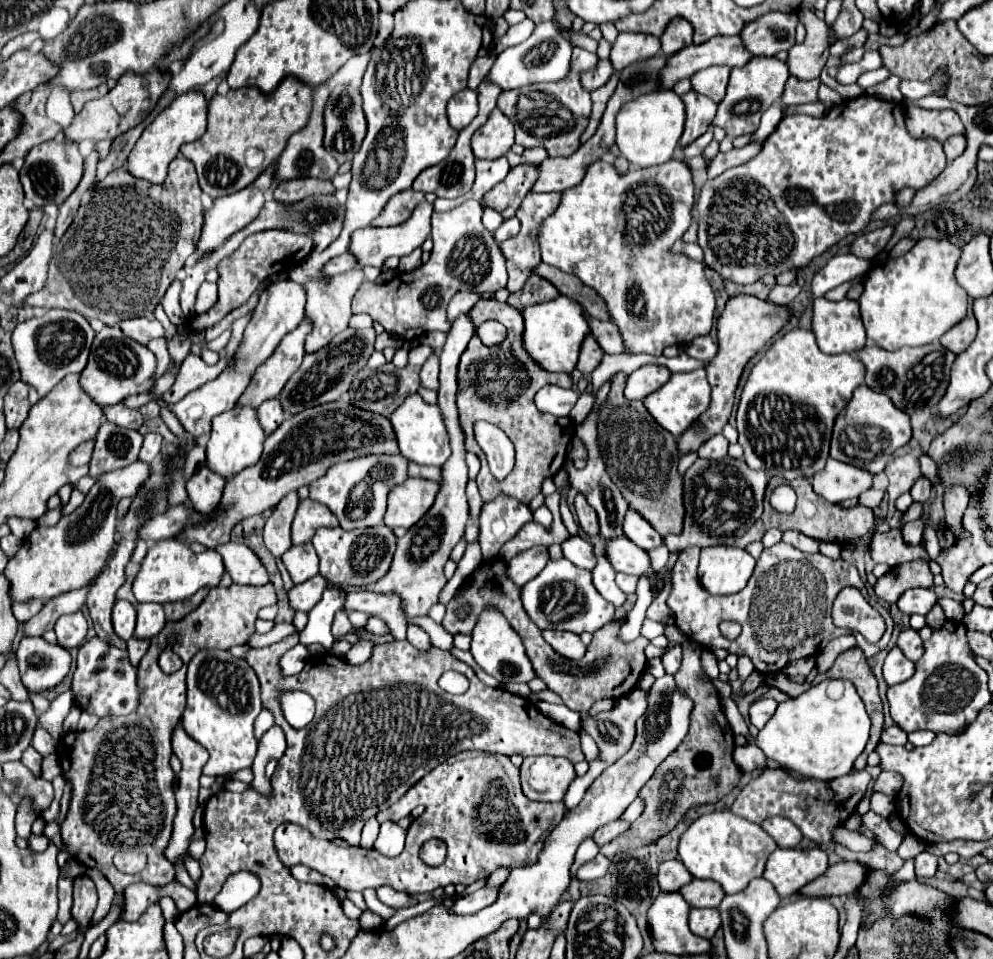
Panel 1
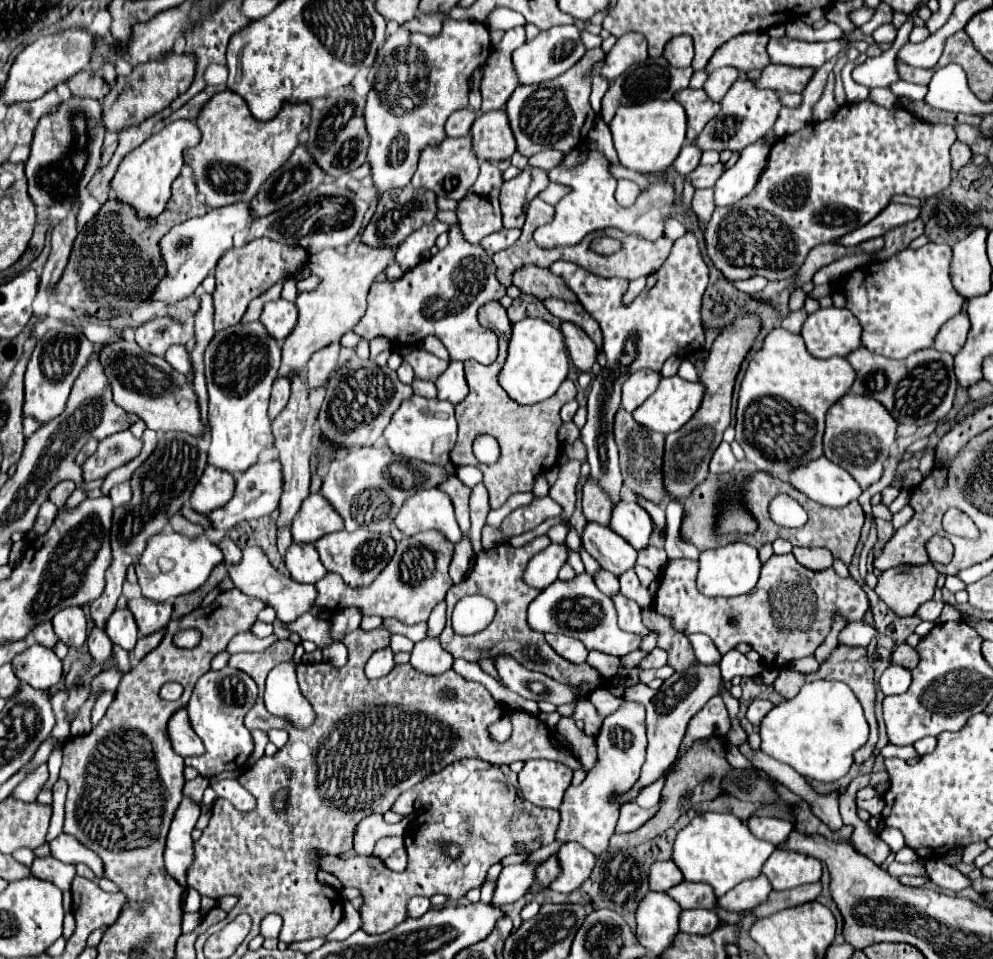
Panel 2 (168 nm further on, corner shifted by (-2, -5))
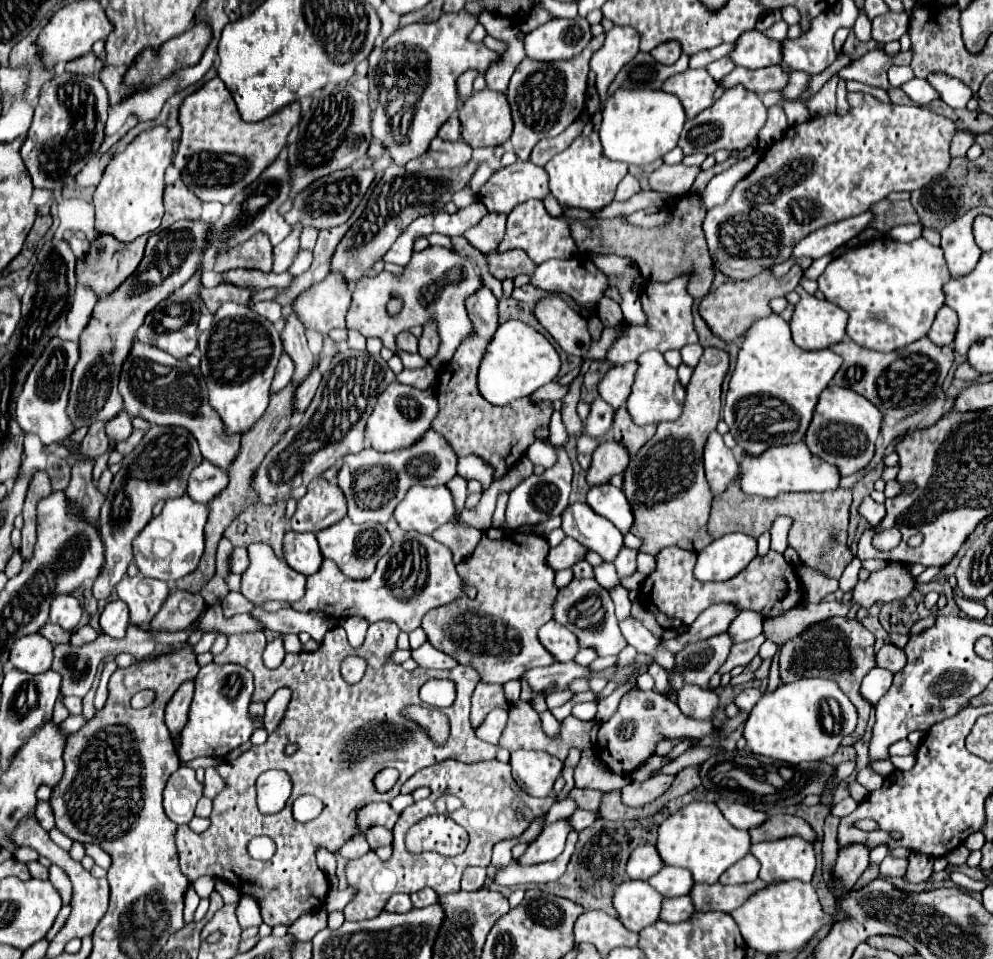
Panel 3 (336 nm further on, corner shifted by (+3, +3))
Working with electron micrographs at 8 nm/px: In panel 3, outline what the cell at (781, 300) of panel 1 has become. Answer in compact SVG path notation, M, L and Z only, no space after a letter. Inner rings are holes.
M890 237L870 239L840 257L834 257L824 273L818 277L818 289L824 293L826 301L842 307L848 313L846 335L860 347L876 351L892 351L922 339L934 321L936 311L944 305L942 285L950 279L946 259L940 247L930 245L924 237L912 243L900 243Z

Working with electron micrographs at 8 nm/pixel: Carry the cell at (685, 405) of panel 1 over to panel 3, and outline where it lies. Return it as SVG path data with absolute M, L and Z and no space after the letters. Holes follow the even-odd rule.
M646 351L638 359L638 369L634 375L632 391L626 401L626 409L630 411L634 423L638 425L648 425L648 423L660 423L660 421L672 421L680 417L684 405L684 387L678 381L676 369L672 369L662 353L658 351Z

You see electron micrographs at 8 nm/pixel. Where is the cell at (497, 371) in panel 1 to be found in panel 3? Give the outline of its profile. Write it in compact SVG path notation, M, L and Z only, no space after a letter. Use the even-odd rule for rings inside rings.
M482 285L474 295L466 299L466 311L472 321L472 335L460 343L452 361L448 361L438 371L434 391L440 411L432 421L432 429L450 441L458 457L470 453L482 457L488 465L494 467L494 479L500 479L536 441L534 431L550 423L552 403L532 403L530 397L524 397L504 407L488 405L488 401L476 391L476 365L480 363L480 355L484 355L484 347L490 343L494 331L498 329L498 301L492 291Z

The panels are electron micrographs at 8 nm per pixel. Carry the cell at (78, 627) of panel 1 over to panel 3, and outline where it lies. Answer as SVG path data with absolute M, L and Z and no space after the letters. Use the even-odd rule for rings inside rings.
M58 595L50 603L50 621L72 631L82 617L82 607L72 595Z

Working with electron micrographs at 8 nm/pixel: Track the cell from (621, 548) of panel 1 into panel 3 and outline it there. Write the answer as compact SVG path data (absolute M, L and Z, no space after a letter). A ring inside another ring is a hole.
M572 503L562 513L562 529L568 537L602 555L604 561L614 561L622 547L622 533L596 515L586 503Z

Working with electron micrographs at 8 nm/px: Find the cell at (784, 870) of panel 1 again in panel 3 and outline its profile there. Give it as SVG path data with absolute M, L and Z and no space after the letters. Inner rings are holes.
M798 835L756 843L750 853L760 861L760 879L766 883L780 879L800 879L810 883L816 867L812 843Z

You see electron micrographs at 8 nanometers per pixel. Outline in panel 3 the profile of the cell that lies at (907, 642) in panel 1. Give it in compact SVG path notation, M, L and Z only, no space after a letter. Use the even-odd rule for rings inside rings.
M886 643L878 653L876 653L876 667L888 669L892 673L898 673L904 669L906 663L906 655L902 649L894 647L892 643Z

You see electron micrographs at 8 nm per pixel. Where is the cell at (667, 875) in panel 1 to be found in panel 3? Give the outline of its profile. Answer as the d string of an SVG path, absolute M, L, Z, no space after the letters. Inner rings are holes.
M644 845L644 847L636 847L626 863L626 875L630 879L650 879L656 871L660 871L664 867L656 847L652 845Z

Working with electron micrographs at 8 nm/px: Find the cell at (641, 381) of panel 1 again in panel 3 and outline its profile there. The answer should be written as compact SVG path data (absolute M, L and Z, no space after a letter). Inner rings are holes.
M636 363L610 367L598 383L598 395L614 409L622 407L630 395L634 373L636 373Z

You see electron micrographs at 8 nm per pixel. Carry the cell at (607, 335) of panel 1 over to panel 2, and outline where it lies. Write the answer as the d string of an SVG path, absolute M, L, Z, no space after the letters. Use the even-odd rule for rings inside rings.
M551 299L551 301L545 301L545 307L555 315L559 317L561 321L571 321L575 323L577 327L581 327L591 339L593 343L597 345L597 363L603 367L607 363L605 359L605 351L603 351L603 335L601 335L601 329L597 325L597 321L579 305L579 303L565 303L561 299Z

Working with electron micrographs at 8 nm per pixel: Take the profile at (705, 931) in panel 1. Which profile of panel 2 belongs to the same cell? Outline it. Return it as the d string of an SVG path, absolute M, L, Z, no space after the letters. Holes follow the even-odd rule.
M693 909L681 913L681 931L689 935L709 935L719 927L719 915L709 909Z

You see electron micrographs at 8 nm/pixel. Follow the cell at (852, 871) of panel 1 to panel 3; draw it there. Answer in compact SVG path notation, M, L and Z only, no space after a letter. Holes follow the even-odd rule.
M756 879L754 883L742 883L742 885L700 885L694 883L692 891L688 893L692 899L692 905L696 911L724 911L730 913L736 907L740 907L750 895L756 893L756 889L764 889L766 883L762 879Z

